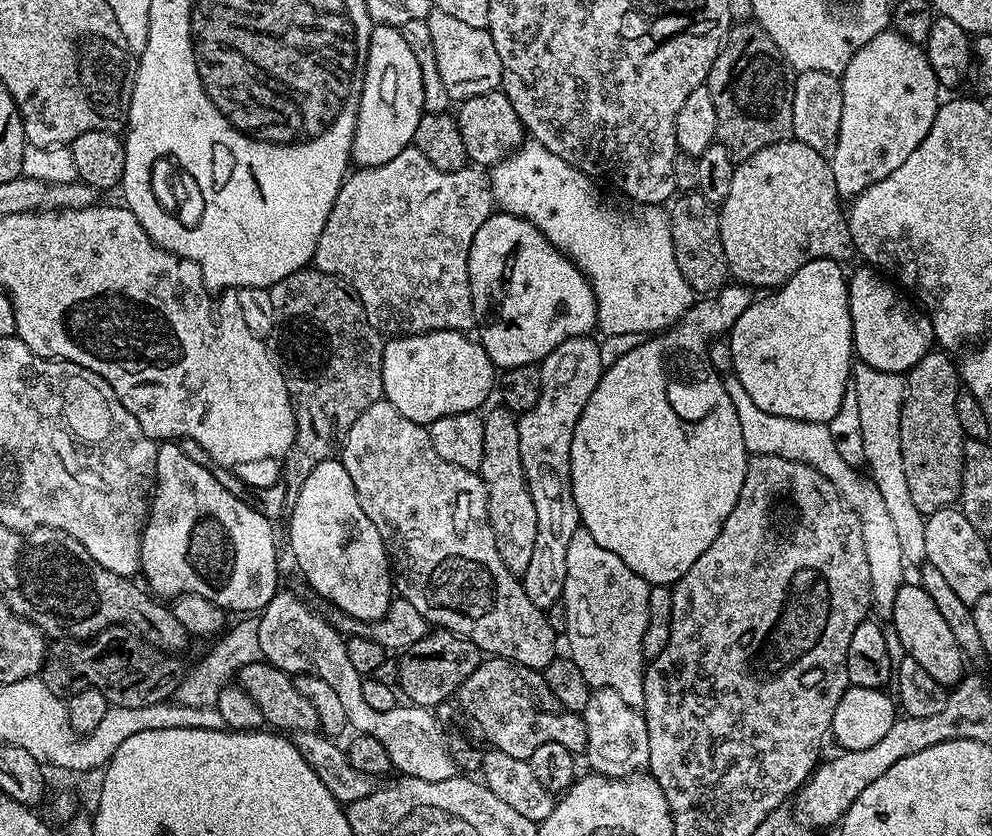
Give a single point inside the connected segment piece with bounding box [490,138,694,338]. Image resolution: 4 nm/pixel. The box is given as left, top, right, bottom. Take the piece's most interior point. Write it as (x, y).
(630, 266)

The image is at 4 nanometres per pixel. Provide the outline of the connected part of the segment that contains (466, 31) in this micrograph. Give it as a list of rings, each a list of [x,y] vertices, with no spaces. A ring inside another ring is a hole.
[[[435,10],[428,13],[427,22],[430,42],[434,42],[434,58],[438,58],[438,74],[453,101],[463,102],[501,87],[502,62],[498,62],[498,50],[494,50],[494,38],[487,28],[466,26],[466,22]]]

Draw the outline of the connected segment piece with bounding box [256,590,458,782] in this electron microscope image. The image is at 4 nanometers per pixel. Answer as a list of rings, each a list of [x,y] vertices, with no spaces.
[[[277,591],[276,597],[258,616],[256,629],[260,643],[260,655],[273,668],[289,674],[307,674],[322,678],[346,710],[348,728],[353,733],[378,738],[390,754],[393,769],[400,776],[413,776],[426,782],[442,782],[457,775],[456,763],[450,758],[445,733],[440,733],[433,713],[427,708],[397,706],[390,710],[370,710],[366,698],[362,698],[362,677],[346,654],[346,640],[331,623],[311,612],[292,592]]]

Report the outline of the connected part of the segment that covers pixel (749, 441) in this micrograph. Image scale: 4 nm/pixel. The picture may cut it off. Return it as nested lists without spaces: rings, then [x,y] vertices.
[[[735,378],[724,380],[726,394],[730,394],[730,402],[734,402],[734,410],[738,414],[738,426],[742,426],[742,442],[746,442],[746,450],[752,456],[781,456],[794,462],[808,464],[818,474],[826,477],[838,490],[838,494],[843,498],[844,503],[855,512],[860,520],[862,528],[862,542],[866,550],[866,562],[870,562],[870,582],[872,583],[872,608],[880,611],[884,618],[891,617],[894,610],[894,598],[898,598],[898,590],[901,584],[905,583],[906,565],[902,558],[902,550],[898,546],[898,533],[894,530],[894,522],[890,519],[890,513],[886,511],[886,502],[882,502],[882,494],[878,494],[878,486],[868,479],[863,471],[857,470],[853,465],[840,456],[836,448],[836,438],[832,435],[832,429],[828,424],[811,424],[805,420],[795,420],[794,418],[782,418],[778,414],[766,414],[766,410],[758,410],[754,406],[754,398],[746,394],[746,386]]]

